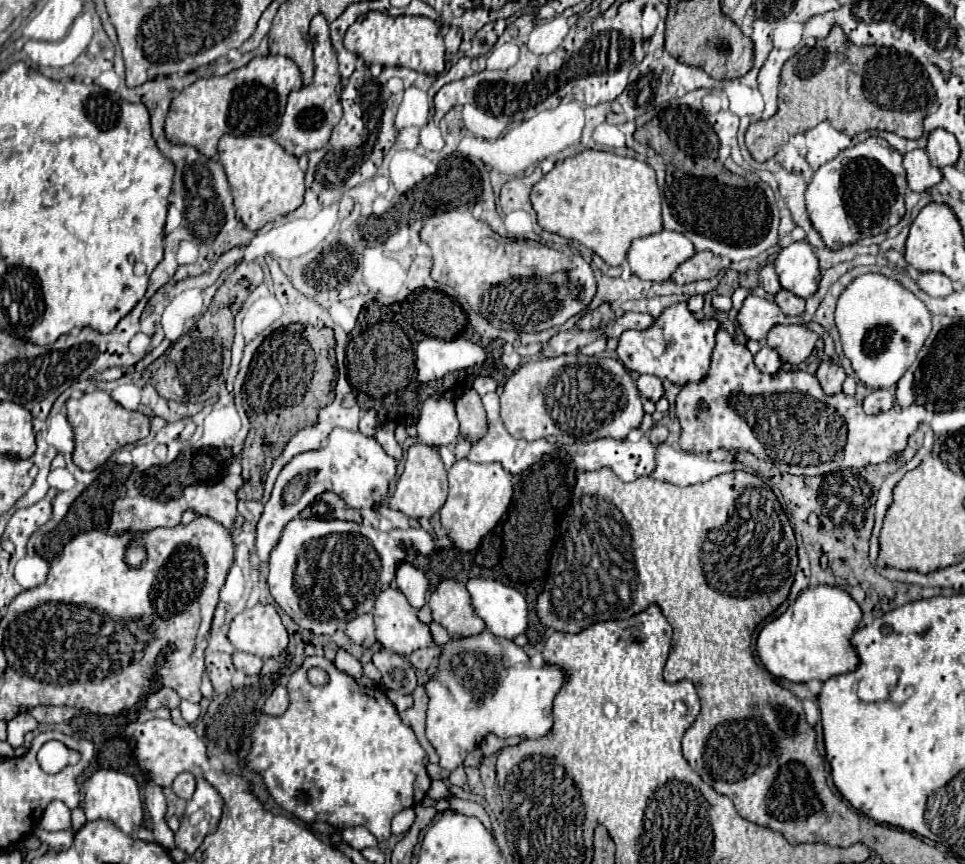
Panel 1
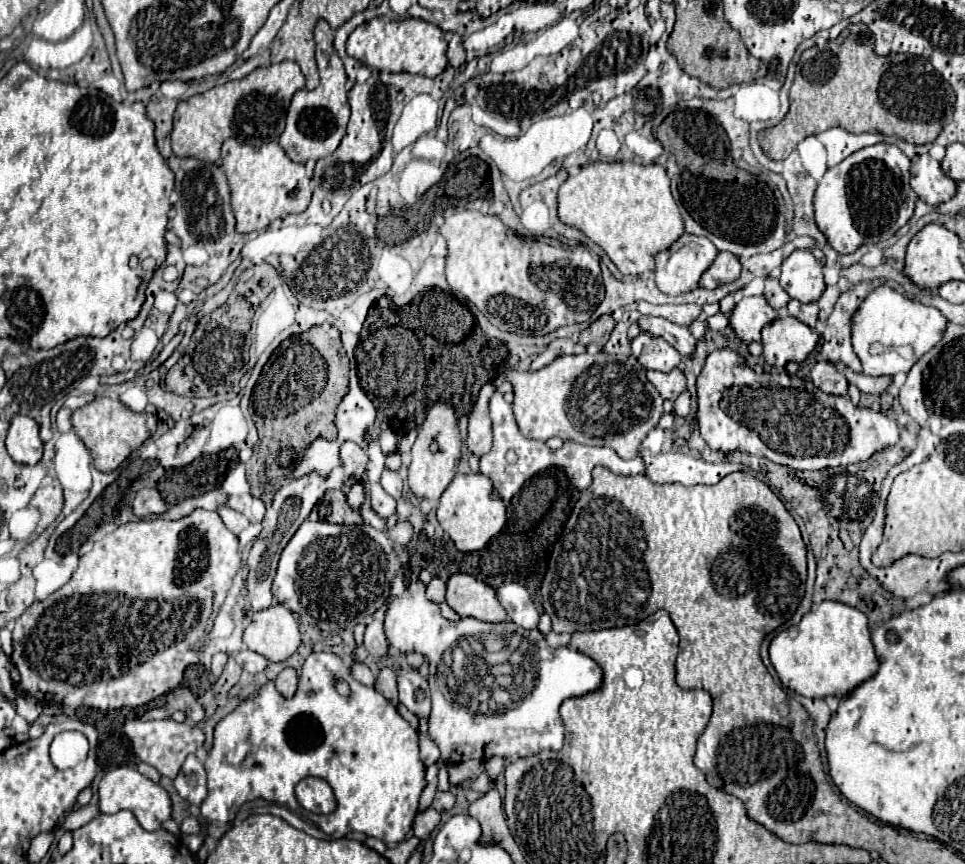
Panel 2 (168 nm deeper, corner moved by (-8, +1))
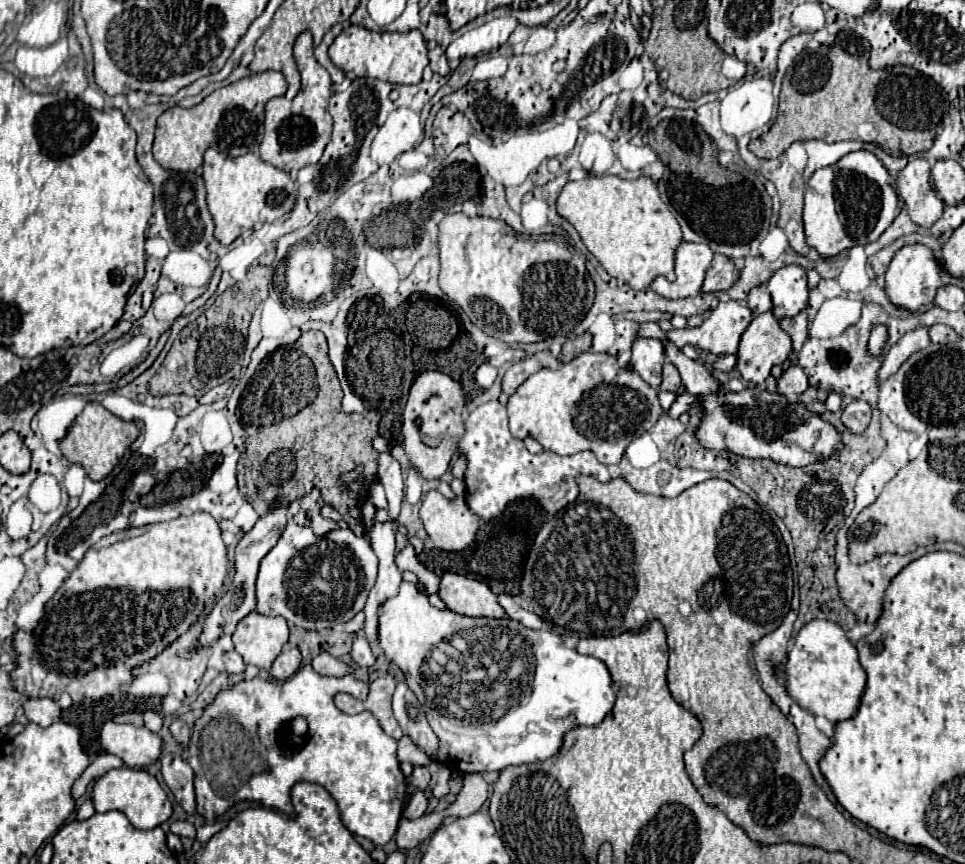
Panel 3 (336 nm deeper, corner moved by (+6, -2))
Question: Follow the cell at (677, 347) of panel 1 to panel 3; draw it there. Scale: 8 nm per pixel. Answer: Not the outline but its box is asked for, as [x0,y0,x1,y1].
[631,338,665,390]

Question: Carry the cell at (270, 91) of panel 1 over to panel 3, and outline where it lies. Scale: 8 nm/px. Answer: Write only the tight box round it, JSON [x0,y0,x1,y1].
[153,70,287,172]

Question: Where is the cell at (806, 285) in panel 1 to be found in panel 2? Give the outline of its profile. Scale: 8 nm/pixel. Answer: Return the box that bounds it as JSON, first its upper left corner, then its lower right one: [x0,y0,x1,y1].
[781,249,825,303]

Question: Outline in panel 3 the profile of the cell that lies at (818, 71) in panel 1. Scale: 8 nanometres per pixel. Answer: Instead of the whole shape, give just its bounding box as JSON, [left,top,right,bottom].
[749,30,949,158]

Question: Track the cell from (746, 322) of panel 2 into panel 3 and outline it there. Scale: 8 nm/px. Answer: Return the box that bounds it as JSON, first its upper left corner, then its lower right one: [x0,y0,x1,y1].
[639,300,753,356]

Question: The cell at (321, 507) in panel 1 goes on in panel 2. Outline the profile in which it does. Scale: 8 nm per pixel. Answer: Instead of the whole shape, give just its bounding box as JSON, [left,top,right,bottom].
[323,489,363,525]

